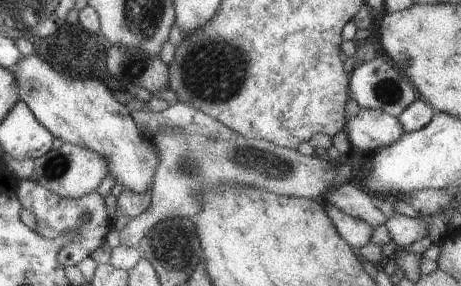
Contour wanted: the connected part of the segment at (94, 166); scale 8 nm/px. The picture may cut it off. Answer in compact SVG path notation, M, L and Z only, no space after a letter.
M62 143L57 149L51 148L45 155L33 160L31 177L37 185L45 187L59 197L79 199L83 195L95 192L103 177L107 175L107 161L95 151L77 147L72 143Z

